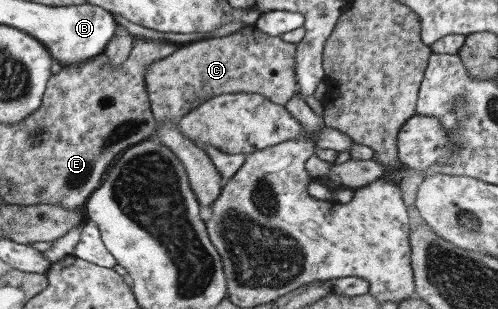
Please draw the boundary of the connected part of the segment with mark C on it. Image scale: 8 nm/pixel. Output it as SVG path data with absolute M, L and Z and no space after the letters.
M251 25L223 37L200 39L179 46L172 54L151 62L143 70L149 107L156 124L178 121L205 100L222 93L256 93L283 106L298 90L295 81L295 50L296 43L284 42L280 37L263 33Z

